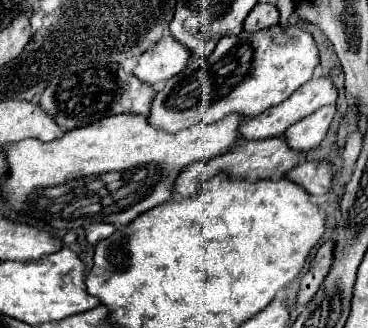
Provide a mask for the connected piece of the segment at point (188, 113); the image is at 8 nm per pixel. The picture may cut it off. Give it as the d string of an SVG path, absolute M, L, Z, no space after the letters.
M275 24L273 28L257 30L257 32L241 30L241 36L225 36L217 44L217 48L205 60L201 60L197 66L193 66L193 62L191 62L183 72L179 72L171 80L167 80L165 88L161 92L157 92L157 96L153 100L153 106L149 112L149 122L155 128L167 130L167 132L177 132L181 128L193 126L195 122L205 122L205 124L217 122L233 112L241 114L243 118L257 116L257 114L265 112L267 108L277 106L279 102L289 98L299 86L303 86L307 80L311 80L317 64L319 64L319 48L307 30L295 30L293 36L289 36L289 30L285 30L279 24Z

